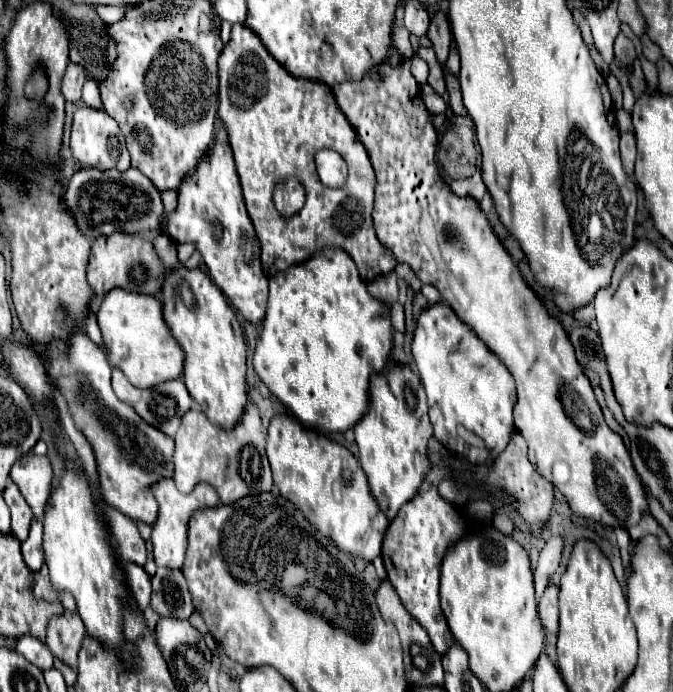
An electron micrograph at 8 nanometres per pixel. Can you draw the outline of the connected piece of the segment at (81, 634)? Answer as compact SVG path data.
M64 611L62 617L54 617L48 625L48 649L52 655L56 655L60 661L68 663L76 671L78 667L78 651L82 645L82 639L86 637L86 627L82 619L78 619L78 613Z

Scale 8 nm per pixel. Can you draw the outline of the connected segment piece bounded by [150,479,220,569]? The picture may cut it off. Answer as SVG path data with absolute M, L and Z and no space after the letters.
M162 479L158 481L150 493L154 495L154 499L158 501L158 519L152 525L152 545L154 545L154 563L156 567L172 567L172 569L180 569L182 561L184 561L184 553L186 553L186 523L190 519L190 515L200 509L200 507L216 507L220 503L216 491L212 485L208 483L196 483L196 487L190 493L180 493L174 485L172 479Z

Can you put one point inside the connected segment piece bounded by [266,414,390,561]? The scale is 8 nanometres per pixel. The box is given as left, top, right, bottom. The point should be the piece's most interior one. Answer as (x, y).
(323, 479)

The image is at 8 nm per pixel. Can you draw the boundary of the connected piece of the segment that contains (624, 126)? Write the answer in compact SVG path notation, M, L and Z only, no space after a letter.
M623 108L615 112L616 122L619 132L625 133L626 131L634 132L634 127L632 125L631 117L624 111Z

